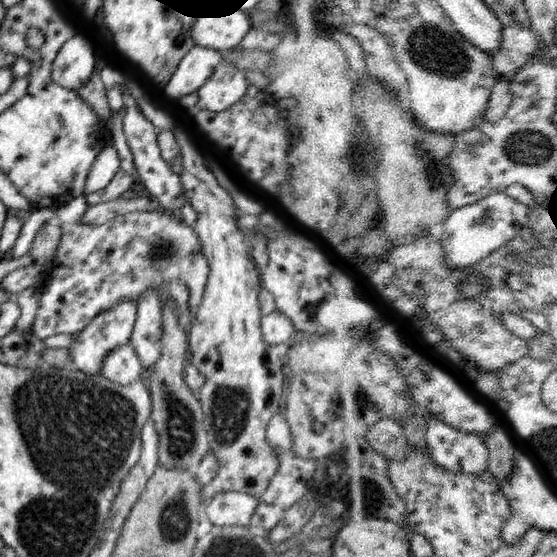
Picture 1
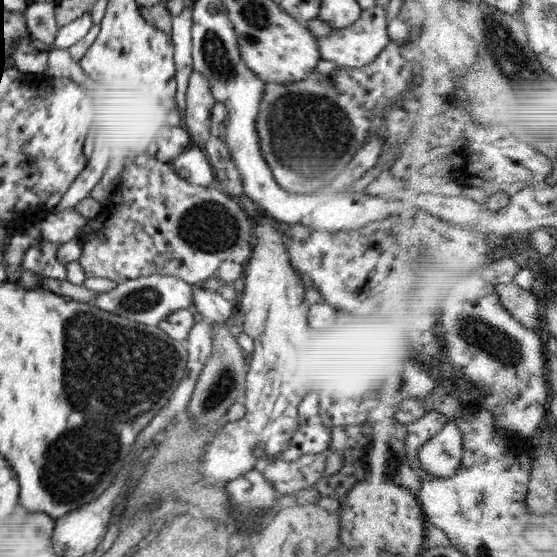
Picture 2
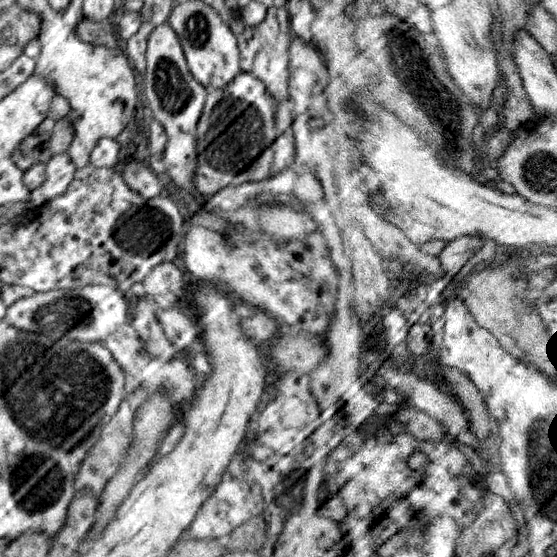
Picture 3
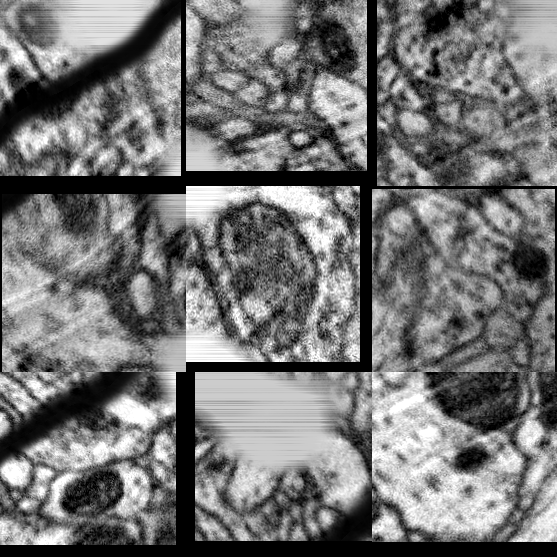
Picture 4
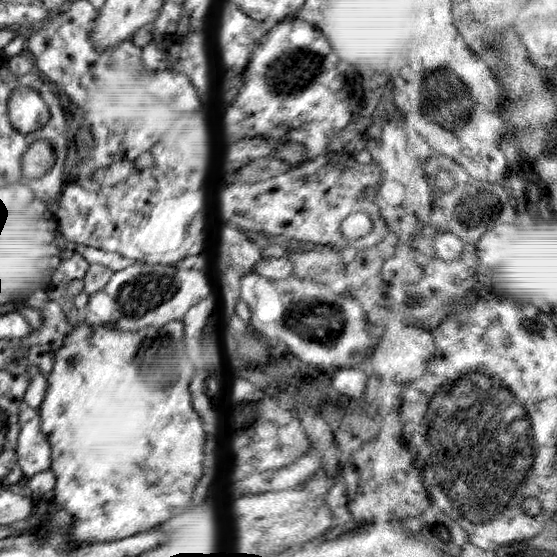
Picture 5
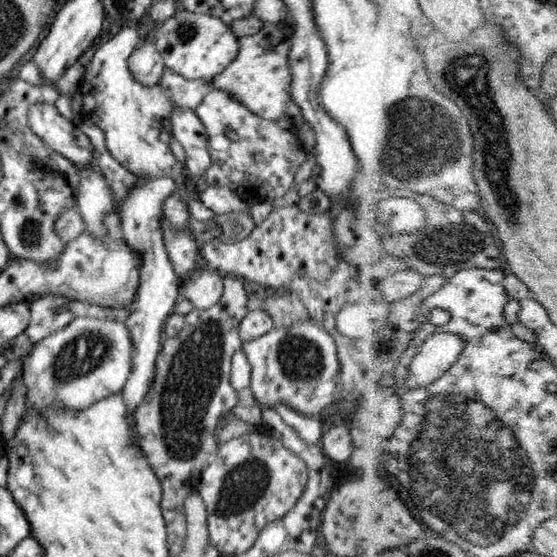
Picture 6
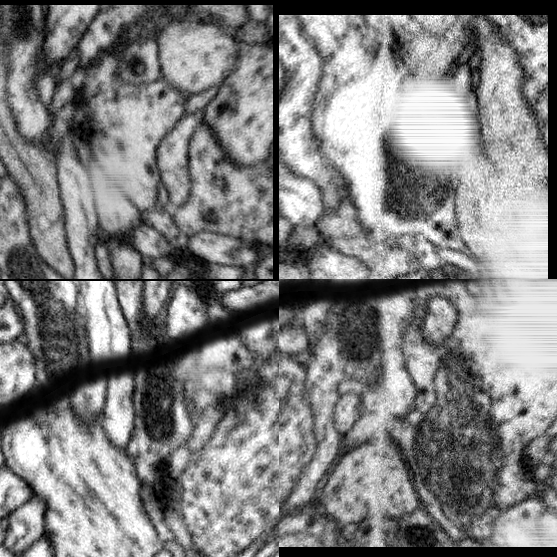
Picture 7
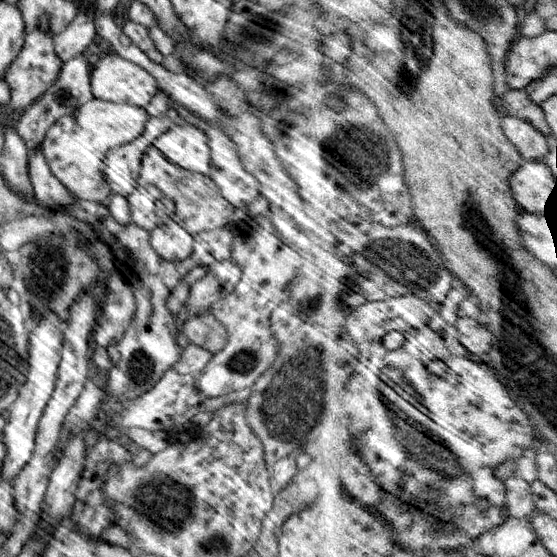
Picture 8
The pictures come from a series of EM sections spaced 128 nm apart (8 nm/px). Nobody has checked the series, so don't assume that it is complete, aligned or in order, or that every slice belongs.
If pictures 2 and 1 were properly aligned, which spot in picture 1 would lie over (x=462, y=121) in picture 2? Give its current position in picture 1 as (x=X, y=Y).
(x=358, y=181)

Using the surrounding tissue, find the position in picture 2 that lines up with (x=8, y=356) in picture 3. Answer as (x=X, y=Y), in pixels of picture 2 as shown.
(x=80, y=339)

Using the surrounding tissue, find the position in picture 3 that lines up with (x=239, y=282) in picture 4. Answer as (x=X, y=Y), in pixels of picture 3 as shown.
(x=367, y=533)

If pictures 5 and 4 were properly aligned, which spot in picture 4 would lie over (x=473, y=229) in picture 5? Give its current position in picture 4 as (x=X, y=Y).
(x=249, y=55)

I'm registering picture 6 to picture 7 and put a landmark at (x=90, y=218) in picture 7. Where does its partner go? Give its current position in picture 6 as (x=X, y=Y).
(x=104, y=190)

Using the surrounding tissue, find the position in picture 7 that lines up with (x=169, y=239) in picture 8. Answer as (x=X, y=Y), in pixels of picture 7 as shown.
(x=208, y=249)

